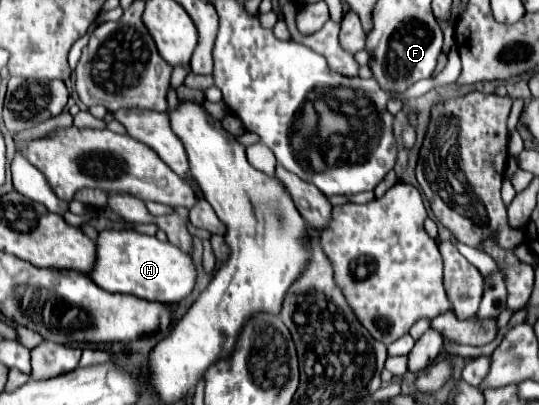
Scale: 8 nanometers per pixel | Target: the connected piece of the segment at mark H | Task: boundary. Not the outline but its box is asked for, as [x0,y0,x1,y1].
[91,229,197,303]

